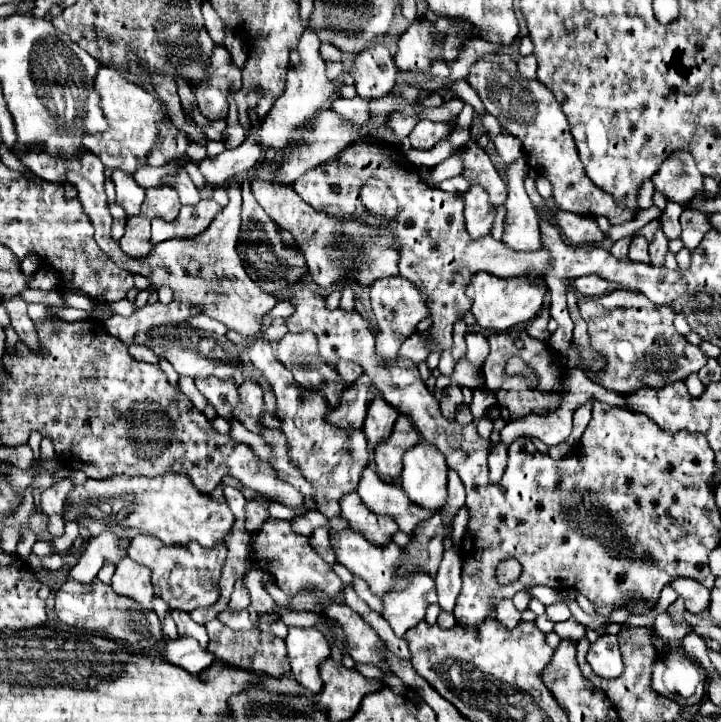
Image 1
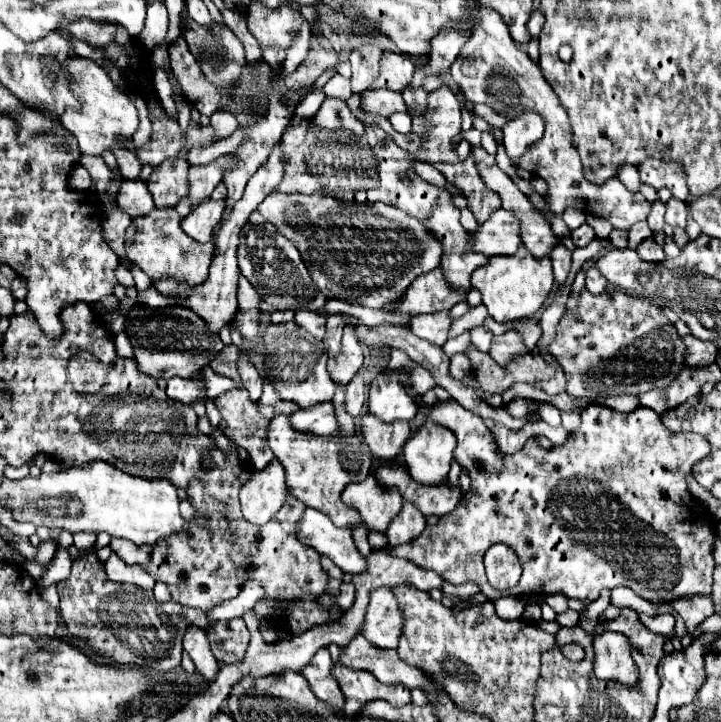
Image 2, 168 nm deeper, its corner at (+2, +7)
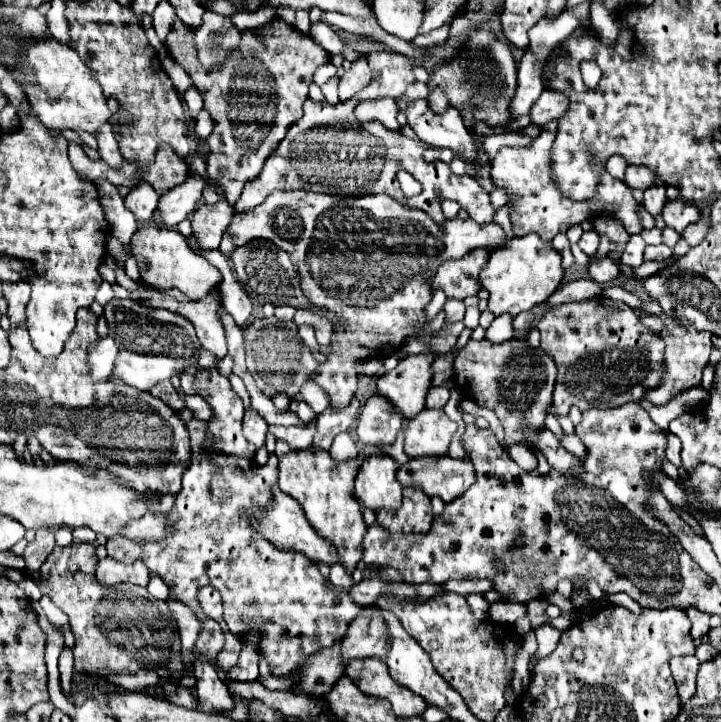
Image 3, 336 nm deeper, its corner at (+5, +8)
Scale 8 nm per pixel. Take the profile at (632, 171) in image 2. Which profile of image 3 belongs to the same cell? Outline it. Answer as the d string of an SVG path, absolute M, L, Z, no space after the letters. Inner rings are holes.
M611 156L611 158L607 160L607 164L605 164L605 170L607 170L611 176L619 178L619 180L623 180L625 168L627 168L627 162L623 160L623 156Z

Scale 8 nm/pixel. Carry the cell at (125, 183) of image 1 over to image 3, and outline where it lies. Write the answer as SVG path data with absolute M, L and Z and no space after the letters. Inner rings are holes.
M143 182L129 192L129 196L125 198L125 206L135 214L137 220L149 220L157 208L157 200L159 194L147 182Z

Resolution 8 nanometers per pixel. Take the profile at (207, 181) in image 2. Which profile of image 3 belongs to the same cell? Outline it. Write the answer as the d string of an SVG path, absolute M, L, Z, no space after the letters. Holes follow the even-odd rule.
M191 172L191 180L187 180L187 184L181 184L179 188L173 188L171 192L163 194L157 206L161 214L161 224L167 228L173 228L181 220L185 220L195 210L195 204L201 200L203 188L205 188L205 182L201 180L201 176Z

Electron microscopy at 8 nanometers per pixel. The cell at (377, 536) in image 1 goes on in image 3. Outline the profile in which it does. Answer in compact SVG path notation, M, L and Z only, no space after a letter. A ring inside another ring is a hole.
M369 456L355 478L357 500L371 508L399 508L403 486L397 482L399 464L389 456Z

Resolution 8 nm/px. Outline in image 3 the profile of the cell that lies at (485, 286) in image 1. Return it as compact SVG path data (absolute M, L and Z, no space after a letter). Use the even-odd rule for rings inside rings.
M539 236L511 238L503 248L491 252L487 268L481 272L481 284L489 290L489 310L495 316L509 312L513 316L531 310L535 304L545 302L561 284L565 270L561 266L561 254L551 246L539 240Z

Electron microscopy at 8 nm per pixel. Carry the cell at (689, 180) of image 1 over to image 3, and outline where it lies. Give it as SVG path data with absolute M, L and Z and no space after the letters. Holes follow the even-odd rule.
M627 166L623 182L629 188L645 190L645 188L651 186L651 180L655 180L655 172L651 172L649 168L645 168L645 166Z

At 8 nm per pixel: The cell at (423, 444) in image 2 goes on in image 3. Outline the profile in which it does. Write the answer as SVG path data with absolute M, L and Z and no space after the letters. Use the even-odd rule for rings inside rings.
M425 408L405 424L405 452L409 458L443 456L457 432L457 424L443 410Z

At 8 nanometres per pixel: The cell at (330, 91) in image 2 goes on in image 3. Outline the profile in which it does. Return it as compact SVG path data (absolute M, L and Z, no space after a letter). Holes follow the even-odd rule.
M327 62L327 64L323 64L317 72L315 72L315 76L313 76L313 82L317 84L317 86L323 86L329 78L333 78L337 74L337 68L331 64L331 62Z

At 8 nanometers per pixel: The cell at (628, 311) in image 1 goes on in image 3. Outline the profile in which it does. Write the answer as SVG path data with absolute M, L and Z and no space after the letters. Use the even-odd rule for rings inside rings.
M589 298L583 302L561 304L549 310L545 318L539 320L537 328L541 332L541 348L553 354L559 370L553 392L553 408L559 416L569 414L571 406L577 406L581 412L591 408L615 408L619 404L631 402L633 386L639 386L643 392L647 392L659 382L665 344L655 332L645 328L639 316L635 316L635 312L623 302L615 302L609 298Z

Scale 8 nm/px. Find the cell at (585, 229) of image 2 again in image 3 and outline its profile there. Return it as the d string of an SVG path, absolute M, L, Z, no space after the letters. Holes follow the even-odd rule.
M583 232L581 240L579 240L579 246L581 250L587 254L587 256L595 256L597 254L597 248L599 248L599 234L597 232Z

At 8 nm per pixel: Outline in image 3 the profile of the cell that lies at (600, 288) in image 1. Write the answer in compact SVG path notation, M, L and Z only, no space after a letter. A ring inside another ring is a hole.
M607 256L589 264L589 274L591 274L591 278L593 278L597 284L607 284L607 282L619 278L619 276L621 276L619 272L621 272L621 270L619 270L619 264L617 264L615 260L607 258Z

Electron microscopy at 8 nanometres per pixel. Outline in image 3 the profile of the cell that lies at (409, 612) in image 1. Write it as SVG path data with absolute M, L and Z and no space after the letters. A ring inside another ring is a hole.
M363 608L341 640L341 660L347 666L353 658L373 658L377 654L387 654L387 628L379 620L379 608Z

